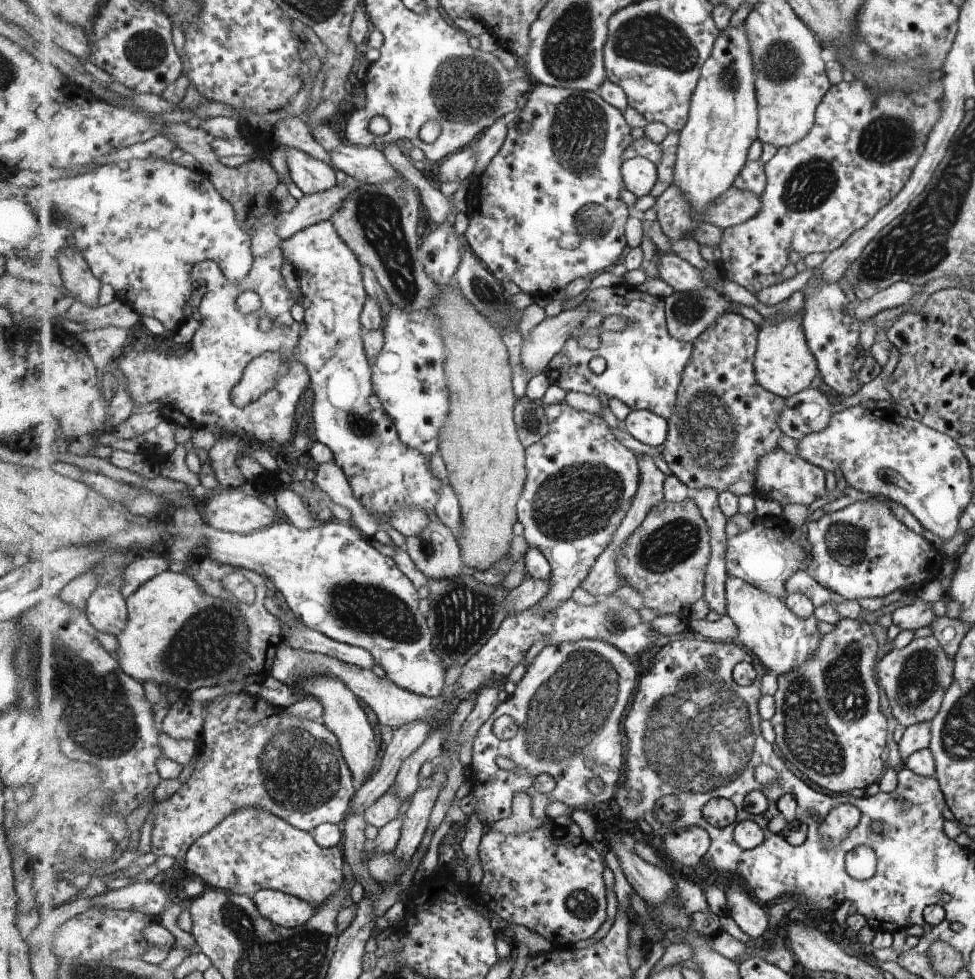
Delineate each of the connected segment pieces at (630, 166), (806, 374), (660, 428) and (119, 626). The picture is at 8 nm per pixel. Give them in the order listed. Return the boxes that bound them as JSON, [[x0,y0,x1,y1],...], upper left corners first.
[[622,155,658,198],[756,311,820,399],[623,410,670,448],[86,586,128,637]]

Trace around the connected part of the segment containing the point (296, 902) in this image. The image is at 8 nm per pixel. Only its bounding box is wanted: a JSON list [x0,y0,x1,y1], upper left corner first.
[253,889,316,929]

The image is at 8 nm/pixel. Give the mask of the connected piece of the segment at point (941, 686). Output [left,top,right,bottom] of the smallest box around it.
[877,637,955,726]

